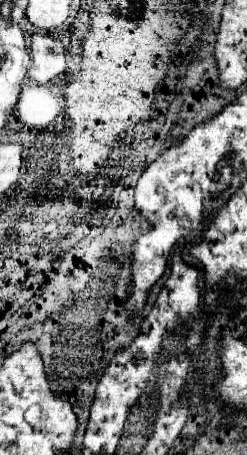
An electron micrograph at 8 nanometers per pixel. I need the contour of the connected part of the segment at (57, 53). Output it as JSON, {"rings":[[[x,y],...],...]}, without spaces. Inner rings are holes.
{"rings":[[[34,34],[32,38],[32,64],[30,64],[30,78],[48,80],[56,78],[66,68],[66,54],[60,44],[60,40],[52,36],[40,36]]]}

